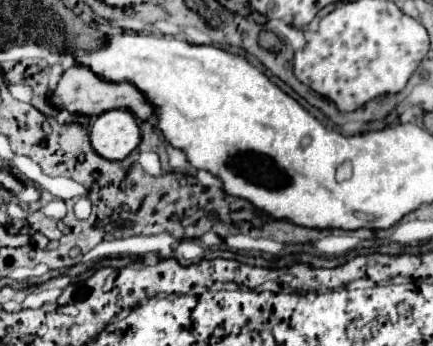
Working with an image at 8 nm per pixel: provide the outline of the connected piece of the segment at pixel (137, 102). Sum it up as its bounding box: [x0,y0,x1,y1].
[47,67,153,121]

